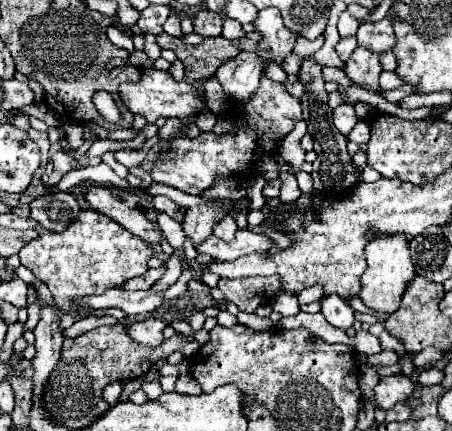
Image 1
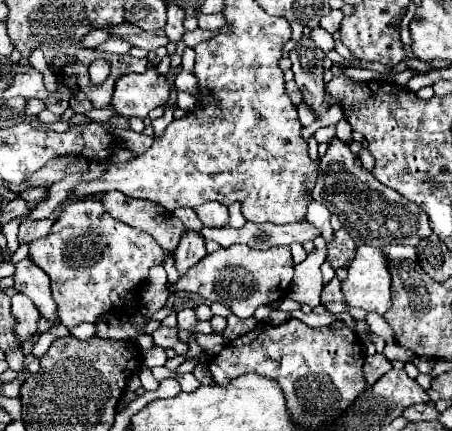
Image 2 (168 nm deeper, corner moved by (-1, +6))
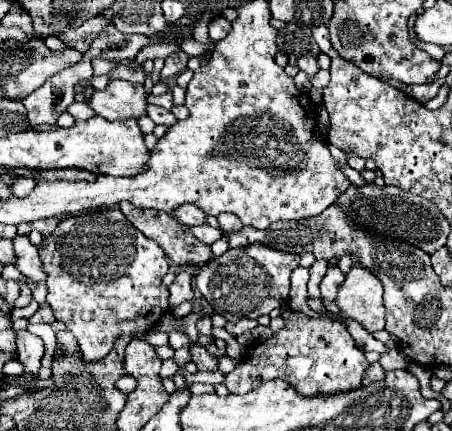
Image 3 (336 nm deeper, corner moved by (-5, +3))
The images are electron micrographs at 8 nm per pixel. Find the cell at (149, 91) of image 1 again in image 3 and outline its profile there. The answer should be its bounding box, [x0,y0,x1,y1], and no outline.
[89,80,147,122]

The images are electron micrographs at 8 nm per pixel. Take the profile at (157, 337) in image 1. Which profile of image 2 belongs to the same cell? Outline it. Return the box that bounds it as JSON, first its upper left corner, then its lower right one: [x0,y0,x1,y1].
[151,325,189,355]

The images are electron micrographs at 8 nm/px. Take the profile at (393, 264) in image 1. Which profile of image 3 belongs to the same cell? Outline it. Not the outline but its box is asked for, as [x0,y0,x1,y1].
[335,264,385,334]

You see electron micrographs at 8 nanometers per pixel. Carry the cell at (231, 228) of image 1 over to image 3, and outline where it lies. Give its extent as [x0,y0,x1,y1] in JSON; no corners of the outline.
[173,204,207,226]

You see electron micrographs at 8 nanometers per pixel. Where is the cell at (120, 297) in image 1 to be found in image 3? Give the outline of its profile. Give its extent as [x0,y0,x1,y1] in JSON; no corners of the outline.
[195,244,299,322]

